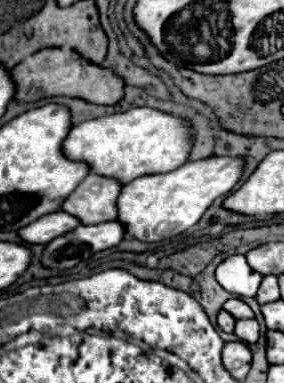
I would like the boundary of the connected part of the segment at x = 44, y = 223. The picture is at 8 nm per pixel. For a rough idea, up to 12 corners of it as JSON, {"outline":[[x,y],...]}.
{"outline":[[59,212],[37,218],[17,234],[27,244],[47,244],[79,224]]}

